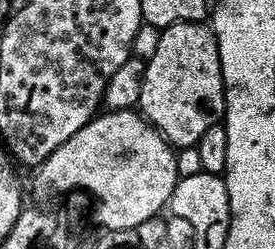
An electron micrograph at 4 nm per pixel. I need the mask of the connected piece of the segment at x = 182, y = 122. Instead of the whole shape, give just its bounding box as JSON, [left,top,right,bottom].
[138,23,224,148]

